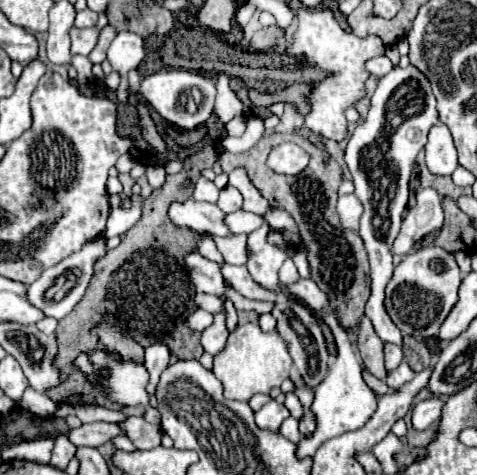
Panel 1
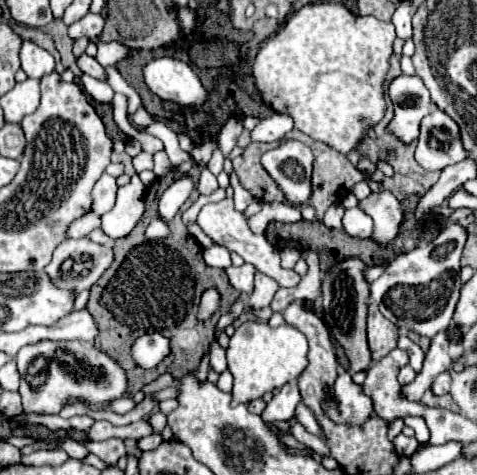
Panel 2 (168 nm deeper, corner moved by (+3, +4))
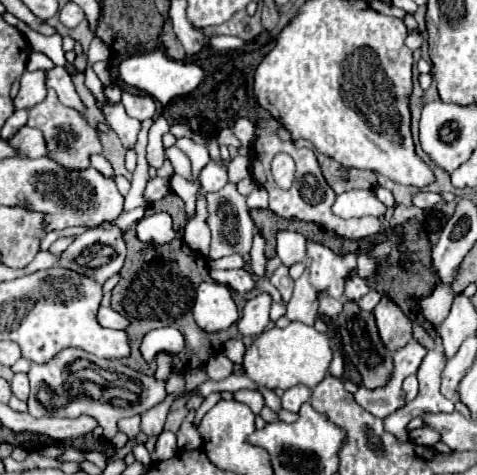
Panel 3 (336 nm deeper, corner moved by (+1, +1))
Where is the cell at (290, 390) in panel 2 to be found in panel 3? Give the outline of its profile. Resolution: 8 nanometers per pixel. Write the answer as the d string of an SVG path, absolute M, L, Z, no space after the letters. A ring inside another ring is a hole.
M297 384L293 388L289 388L283 398L281 398L281 408L289 410L289 412L299 412L299 408L311 398L311 390L303 384Z

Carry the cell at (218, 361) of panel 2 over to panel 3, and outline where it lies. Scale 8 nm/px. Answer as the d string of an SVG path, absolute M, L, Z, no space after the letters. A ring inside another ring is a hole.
M219 352L213 358L209 358L205 370L211 380L225 380L233 372L233 362L225 354Z

